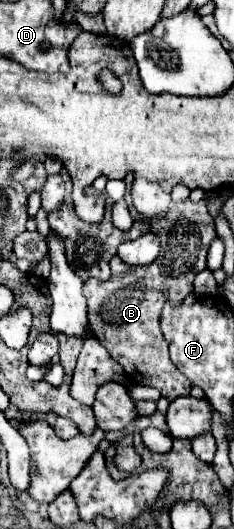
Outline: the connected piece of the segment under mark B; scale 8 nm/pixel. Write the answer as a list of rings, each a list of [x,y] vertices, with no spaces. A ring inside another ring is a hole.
[[[184,200],[180,204],[172,204],[166,218],[150,222],[150,232],[154,232],[162,242],[160,254],[152,264],[130,266],[114,256],[110,260],[110,280],[86,280],[84,296],[88,298],[88,320],[96,340],[112,354],[132,382],[154,386],[172,402],[178,396],[188,396],[192,384],[186,382],[186,376],[170,362],[168,342],[160,330],[160,312],[164,304],[162,290],[168,292],[174,306],[184,302],[184,298],[192,292],[196,274],[206,270],[208,246],[216,236],[216,230],[204,200]]]

